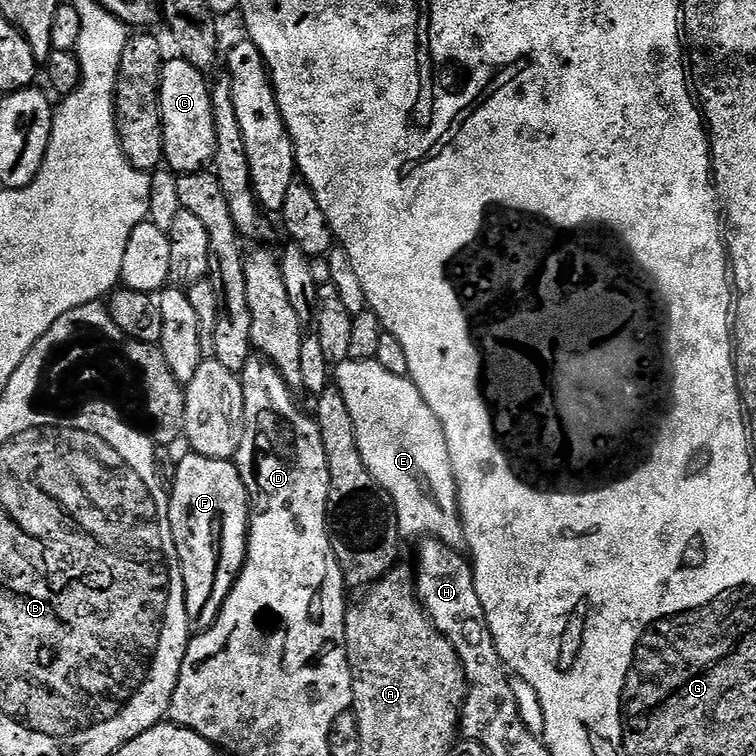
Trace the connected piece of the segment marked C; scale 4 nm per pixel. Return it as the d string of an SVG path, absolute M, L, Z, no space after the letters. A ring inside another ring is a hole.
M169 59L165 63L160 83L164 164L177 174L203 172L211 169L216 159L216 131L210 80L188 60L175 59Z

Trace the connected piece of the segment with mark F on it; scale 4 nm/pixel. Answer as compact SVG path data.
M195 454L179 460L168 513L184 575L188 627L193 633L205 632L214 626L248 554L250 501L235 463Z

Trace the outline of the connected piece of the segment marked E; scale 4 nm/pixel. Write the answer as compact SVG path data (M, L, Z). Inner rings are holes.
M347 360L334 368L334 387L346 398L350 418L354 418L354 430L358 434L358 450L362 450L362 462L374 474L374 478L388 491L396 503L401 537L431 538L459 549L465 543L464 522L460 519L460 497L456 495L456 475L450 462L450 450L446 446L446 434L430 406L422 398L408 376L390 374L374 360Z

